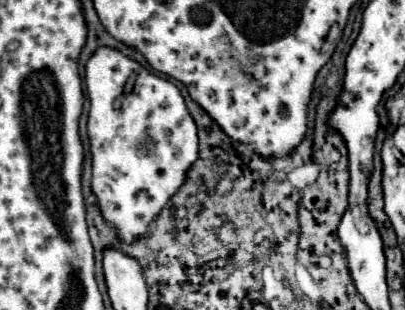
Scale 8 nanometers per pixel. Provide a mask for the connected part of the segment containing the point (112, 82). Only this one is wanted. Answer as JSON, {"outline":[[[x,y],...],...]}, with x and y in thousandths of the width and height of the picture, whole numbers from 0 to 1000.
{"outline":[[[244,152],[210,210],[220,345],[220,468],[225,468],[225,616],[240,635],[254,706],[284,732],[289,765],[328,784],[363,758],[368,726],[393,700],[398,674],[442,616],[462,577],[462,552],[491,506],[486,410],[462,358],[447,294],[412,255],[398,255],[348,216],[338,197],[309,184],[289,158]]]}

